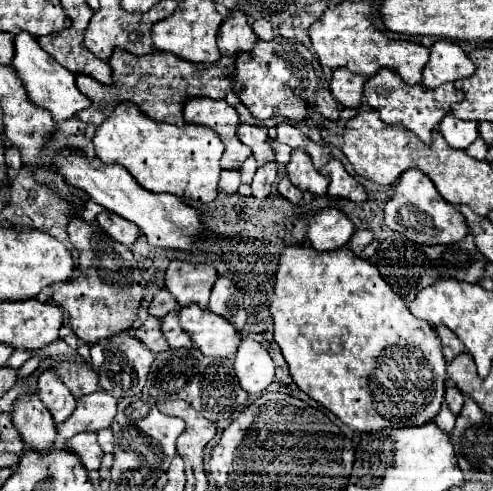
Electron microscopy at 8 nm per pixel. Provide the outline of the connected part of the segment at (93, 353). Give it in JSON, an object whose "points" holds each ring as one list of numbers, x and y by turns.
{"points":[[94,344,90,348,91,366,96,373,105,360,104,348,99,344]]}

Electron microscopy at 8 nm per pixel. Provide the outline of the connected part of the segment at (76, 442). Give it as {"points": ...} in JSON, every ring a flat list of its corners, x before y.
{"points":[[76,434,72,438,66,440,66,450,76,454,80,464,90,472,90,470,98,470,100,460,104,456,104,452,100,452,100,446,96,442,94,434]]}

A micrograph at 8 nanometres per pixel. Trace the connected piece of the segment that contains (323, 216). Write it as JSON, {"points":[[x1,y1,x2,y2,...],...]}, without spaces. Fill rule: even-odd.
{"points":[[336,208,318,212,308,226,306,240,318,252,330,252,342,248,354,234,354,224]]}

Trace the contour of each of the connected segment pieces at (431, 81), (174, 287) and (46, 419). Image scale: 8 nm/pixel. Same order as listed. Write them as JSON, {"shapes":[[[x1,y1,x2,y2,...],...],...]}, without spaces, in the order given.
{"shapes":[[[440,40,434,42,430,48,430,60,422,70,422,86,434,90,444,82,468,78,474,70,476,70,474,64,458,44]],[[172,260,166,268,166,288,170,290,178,306,188,306,194,302,200,308,206,308,216,280,218,274,210,264]],[[36,394,24,396,16,402,16,408,12,412,12,424,20,432,20,438,28,450,46,454,54,446,56,426,52,422,52,416,48,414,48,408,42,406]]]}

